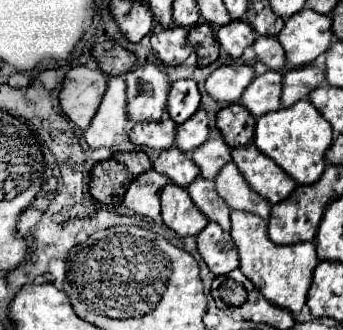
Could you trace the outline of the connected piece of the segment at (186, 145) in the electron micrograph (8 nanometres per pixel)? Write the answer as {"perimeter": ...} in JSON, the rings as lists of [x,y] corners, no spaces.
{"perimeter":[[[199,108],[187,122],[183,122],[183,124],[177,126],[175,146],[179,150],[183,150],[183,152],[193,152],[203,142],[207,142],[207,138],[209,138],[207,112],[203,108]]]}

